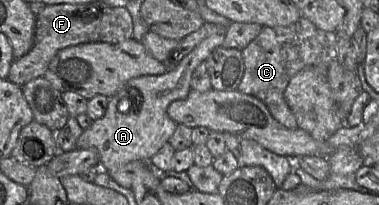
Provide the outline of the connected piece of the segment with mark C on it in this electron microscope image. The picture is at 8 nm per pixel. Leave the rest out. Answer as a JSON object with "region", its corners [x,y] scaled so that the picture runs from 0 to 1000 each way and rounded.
{"region":[[[794,83],[760,127],[697,127],[681,176],[641,244],[644,361],[628,444],[689,488],[715,561],[760,629],[781,629],[778,561],[763,527],[749,444],[765,385],[813,327],[858,327],[889,288],[887,156],[839,141],[813,93]]]}

